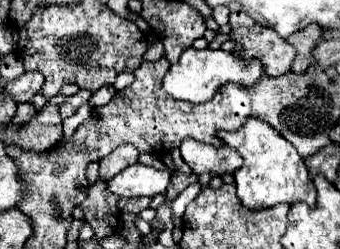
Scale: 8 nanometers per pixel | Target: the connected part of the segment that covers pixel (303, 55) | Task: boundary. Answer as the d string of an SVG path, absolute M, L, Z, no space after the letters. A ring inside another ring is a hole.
M314 22L314 24L308 24L302 30L298 30L286 38L286 42L296 48L296 58L290 66L290 70L294 74L302 74L302 70L306 70L306 66L310 66L310 54L314 50L314 46L318 44L320 32L322 32L320 26Z

